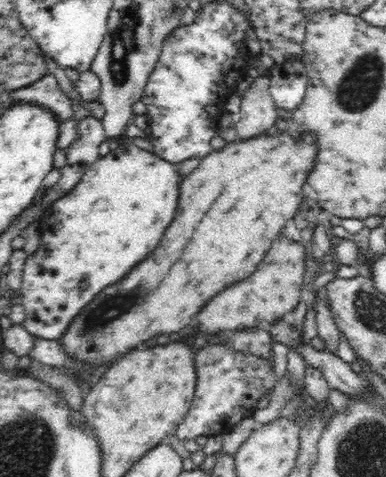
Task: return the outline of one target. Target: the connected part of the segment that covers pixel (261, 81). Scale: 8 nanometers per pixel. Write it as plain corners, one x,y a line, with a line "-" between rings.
263,72
241,96
240,121
234,126
241,140
250,140
275,131
279,116
269,93
269,84
269,74

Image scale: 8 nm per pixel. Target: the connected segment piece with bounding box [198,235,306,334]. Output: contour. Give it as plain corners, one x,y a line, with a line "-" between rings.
279,236
264,259
240,284
228,288
228,292
220,292
216,300
208,302
208,308
198,314
198,328
204,334
222,334
226,330
251,330
262,322
278,321
284,314
290,314
302,301
303,284
305,283
305,249
301,243
292,242

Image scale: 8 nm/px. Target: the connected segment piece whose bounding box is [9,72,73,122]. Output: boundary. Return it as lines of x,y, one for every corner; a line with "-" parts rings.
46,73
40,80
29,84
26,88
12,91
10,97
15,102
38,102
51,109
60,122
73,116
72,104
51,73

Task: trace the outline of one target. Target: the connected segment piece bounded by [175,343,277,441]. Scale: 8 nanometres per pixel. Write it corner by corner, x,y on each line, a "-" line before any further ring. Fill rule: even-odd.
218,343
200,350
200,352
196,352
193,364
196,364
197,383
190,410
188,410
184,420
177,426
175,435
178,440
196,440
198,436
209,437
229,432
243,418
252,416
258,400
265,394
270,396
274,384
277,382
274,368
269,367
260,357
243,355
234,349
228,349
227,345
220,345

